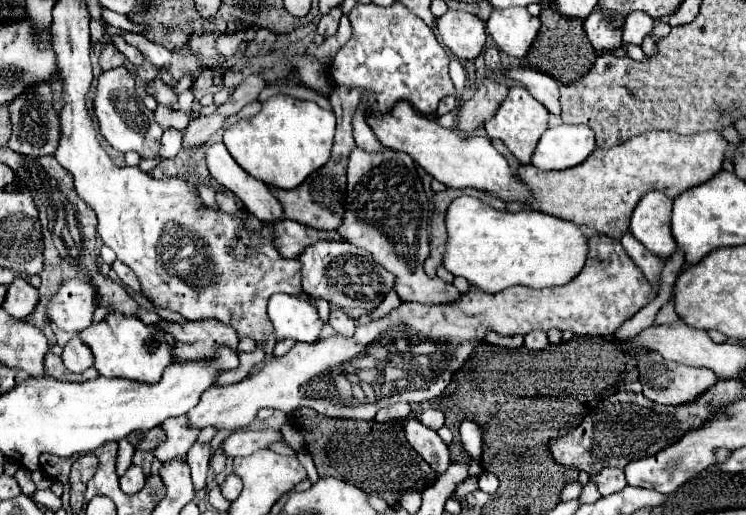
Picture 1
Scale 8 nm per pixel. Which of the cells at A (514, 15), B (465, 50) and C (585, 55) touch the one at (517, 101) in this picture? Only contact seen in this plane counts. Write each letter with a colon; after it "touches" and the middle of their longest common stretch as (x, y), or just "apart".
A: apart
B: apart
C: apart

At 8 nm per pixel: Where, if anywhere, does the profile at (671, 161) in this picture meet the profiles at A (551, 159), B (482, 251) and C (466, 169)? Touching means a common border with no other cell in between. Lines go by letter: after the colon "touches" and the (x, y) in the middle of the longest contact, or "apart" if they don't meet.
A: touches (563, 169)
B: touches (556, 216)
C: touches (526, 187)

